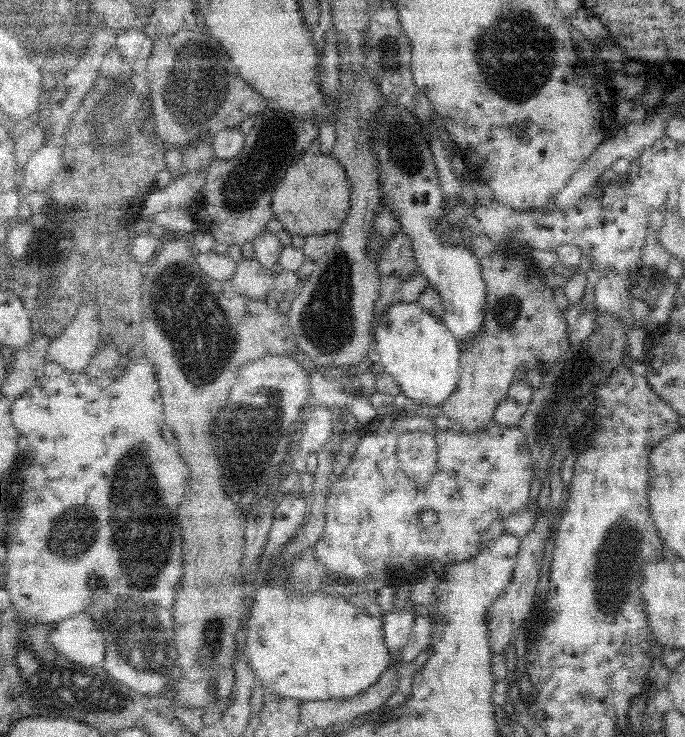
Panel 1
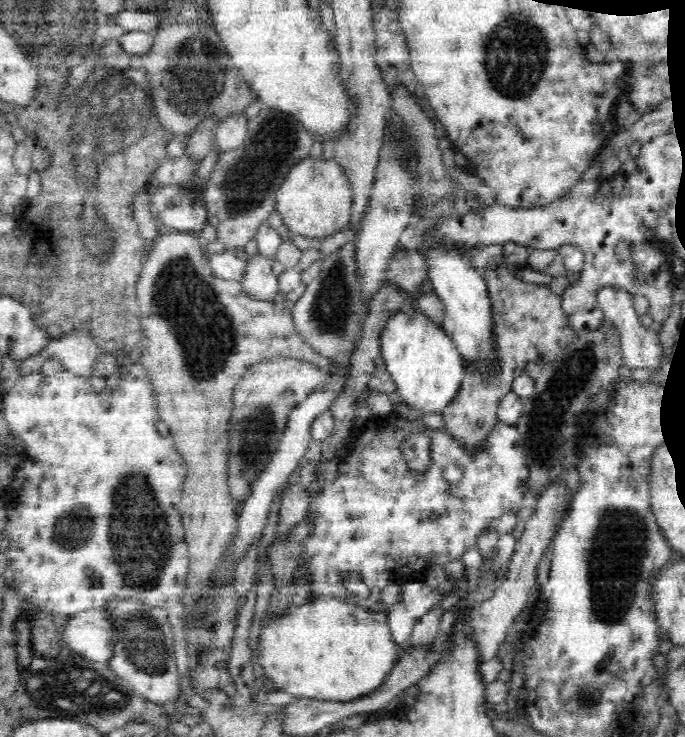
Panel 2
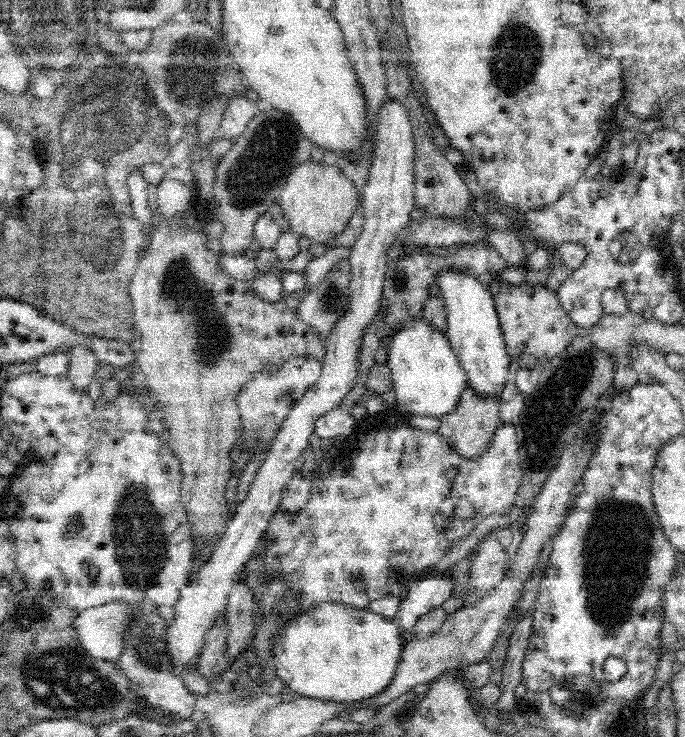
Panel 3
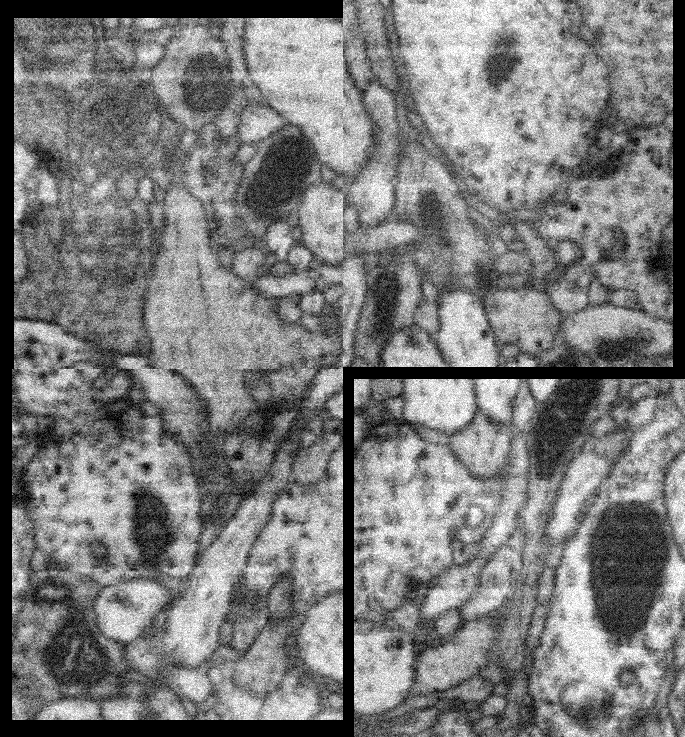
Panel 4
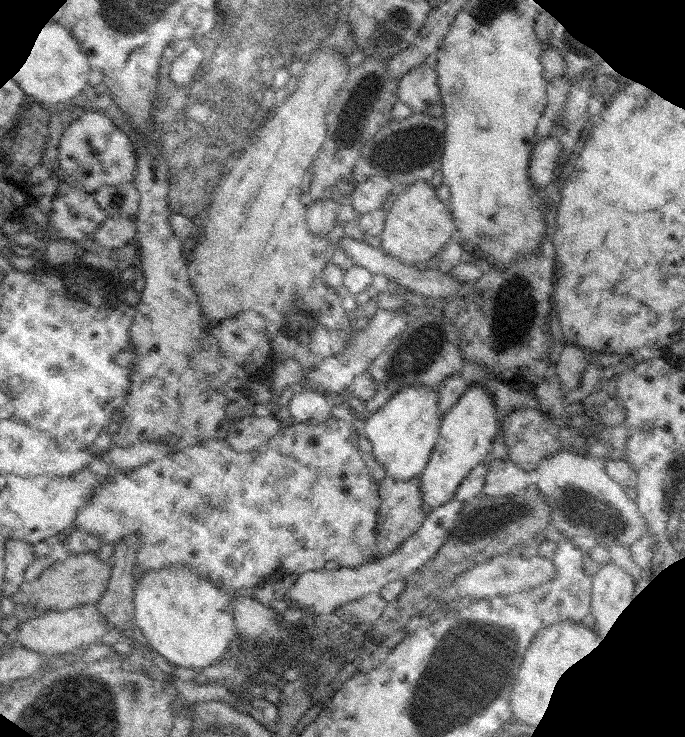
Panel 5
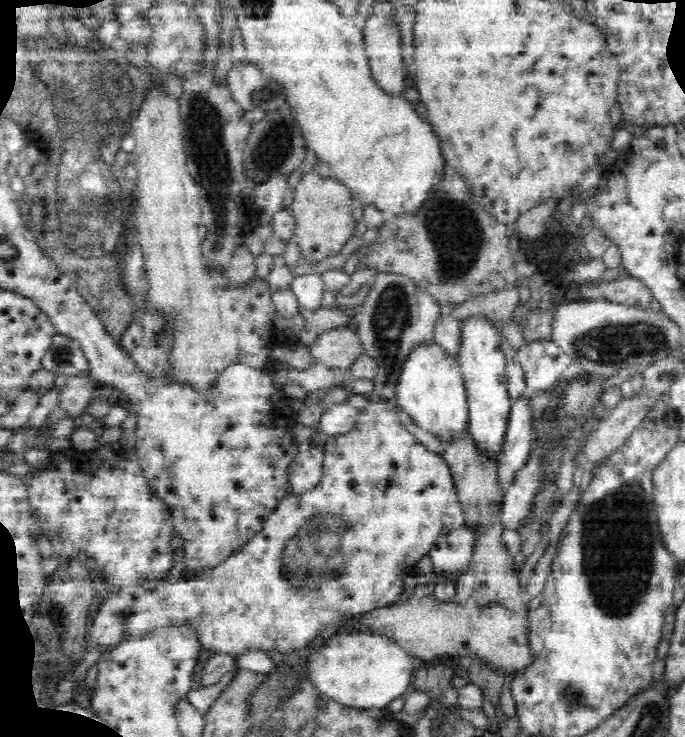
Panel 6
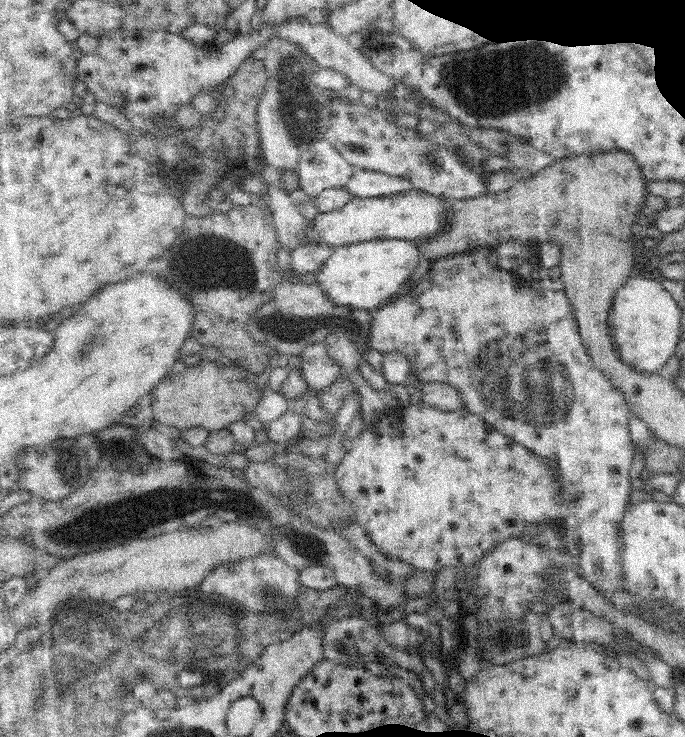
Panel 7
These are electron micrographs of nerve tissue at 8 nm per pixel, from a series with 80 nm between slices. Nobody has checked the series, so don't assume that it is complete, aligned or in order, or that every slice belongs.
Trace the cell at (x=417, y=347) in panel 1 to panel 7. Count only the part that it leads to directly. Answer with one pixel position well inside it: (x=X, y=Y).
(x=364, y=273)

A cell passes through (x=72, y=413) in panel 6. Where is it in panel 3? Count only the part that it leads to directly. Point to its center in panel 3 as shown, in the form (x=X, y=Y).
(x=84, y=363)

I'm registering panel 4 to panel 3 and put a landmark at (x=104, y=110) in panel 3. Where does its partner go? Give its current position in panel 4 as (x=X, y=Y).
(x=117, y=128)

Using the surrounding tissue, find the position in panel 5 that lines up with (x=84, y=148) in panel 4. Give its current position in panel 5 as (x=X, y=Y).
(x=256, y=18)

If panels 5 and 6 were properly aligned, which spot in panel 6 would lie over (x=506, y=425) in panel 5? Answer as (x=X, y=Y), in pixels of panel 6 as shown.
(x=509, y=322)

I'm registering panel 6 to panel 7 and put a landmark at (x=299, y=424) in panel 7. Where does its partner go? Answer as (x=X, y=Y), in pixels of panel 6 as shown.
(x=290, y=321)

